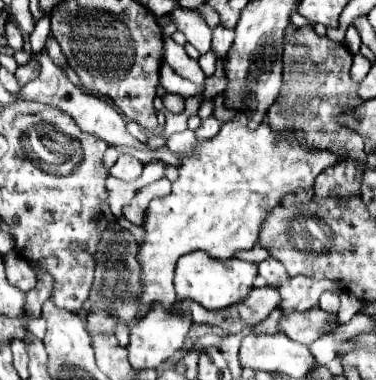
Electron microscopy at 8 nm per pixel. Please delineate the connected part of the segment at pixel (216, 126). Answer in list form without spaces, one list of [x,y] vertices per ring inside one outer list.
[[[207,117],[207,119],[203,119],[201,127],[195,131],[195,137],[199,141],[201,139],[211,139],[211,137],[215,137],[219,133],[219,129],[221,129],[221,123],[215,117]]]

